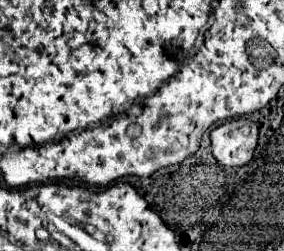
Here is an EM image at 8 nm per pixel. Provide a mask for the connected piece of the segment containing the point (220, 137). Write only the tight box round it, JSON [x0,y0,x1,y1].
[210,119,258,167]

